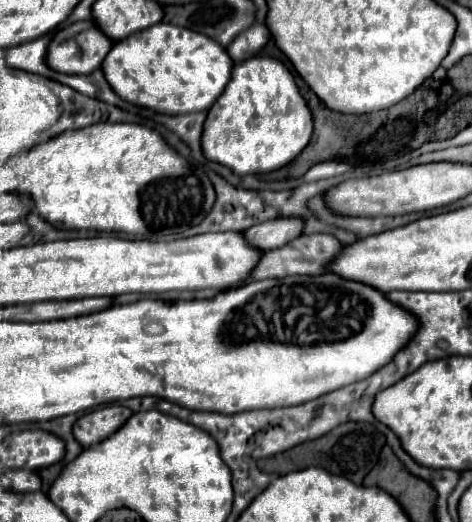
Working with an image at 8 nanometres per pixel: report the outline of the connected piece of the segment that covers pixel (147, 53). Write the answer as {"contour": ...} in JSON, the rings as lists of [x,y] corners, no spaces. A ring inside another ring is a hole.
{"contour":[[[157,23],[113,43],[101,69],[111,89],[115,89],[123,101],[175,115],[207,111],[223,93],[231,77],[233,61],[227,51],[209,37],[171,23]]]}

